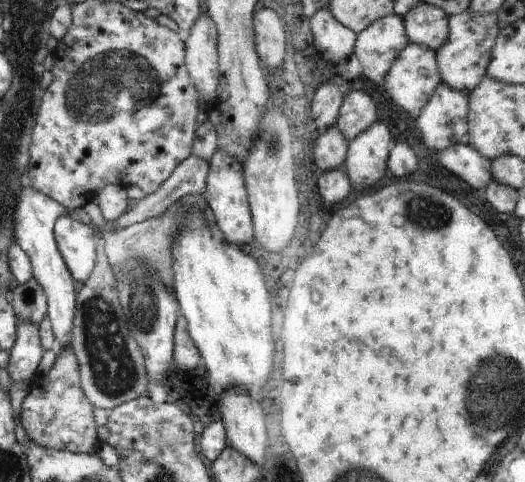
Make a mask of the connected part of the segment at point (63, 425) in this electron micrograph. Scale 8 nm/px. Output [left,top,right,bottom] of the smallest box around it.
[21,348,100,454]

